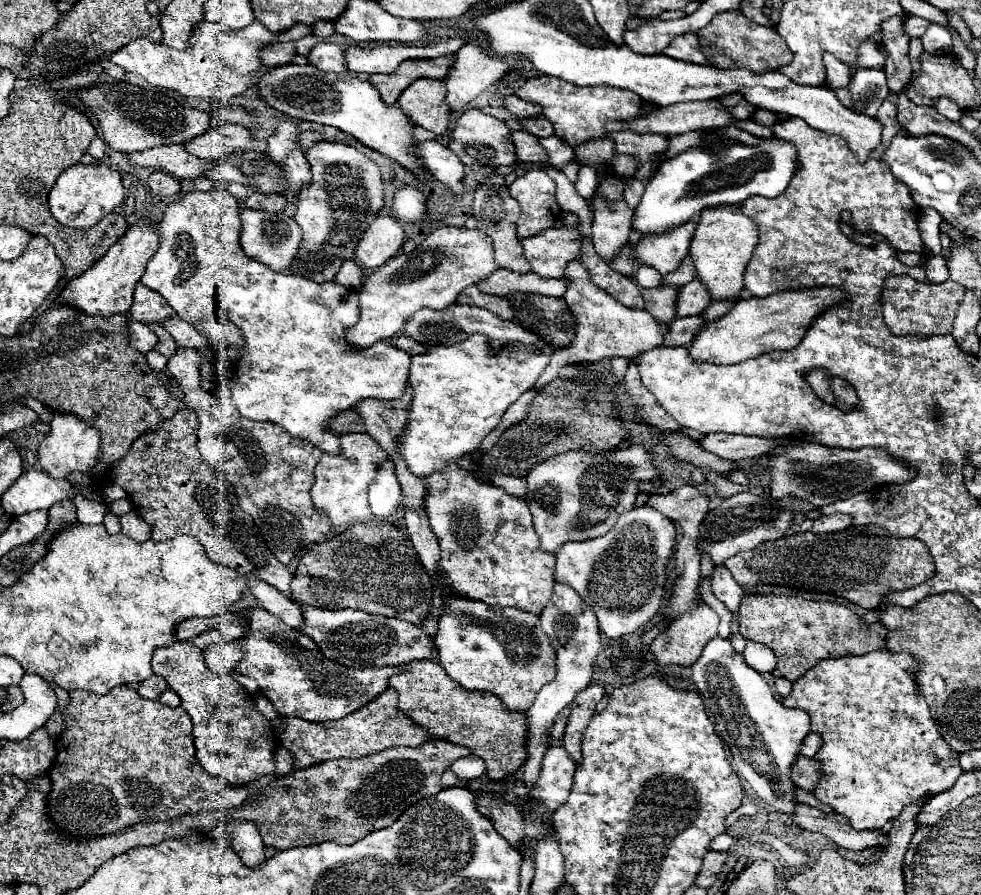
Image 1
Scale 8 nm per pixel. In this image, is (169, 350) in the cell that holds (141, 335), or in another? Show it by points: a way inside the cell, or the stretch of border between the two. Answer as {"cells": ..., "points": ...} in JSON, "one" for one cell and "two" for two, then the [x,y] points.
{"cells":"two","points":[[147,323],[147,326],[160,338],[156,349]]}

